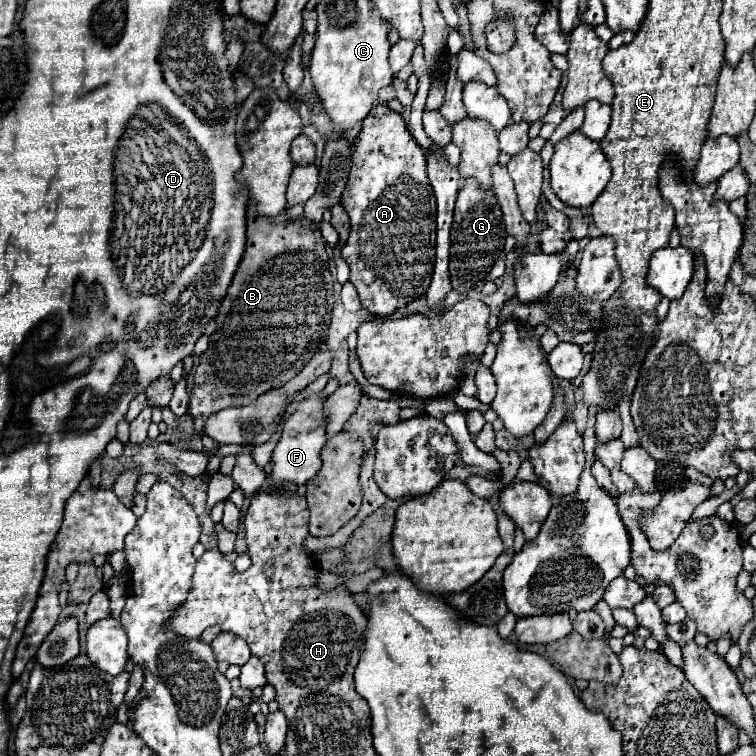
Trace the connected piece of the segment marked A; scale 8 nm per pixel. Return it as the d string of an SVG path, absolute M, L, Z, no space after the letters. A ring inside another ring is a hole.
M374 107L362 123L352 153L352 169L342 193L342 207L350 217L350 237L342 247L342 259L350 265L350 283L358 289L362 307L372 315L388 317L396 309L422 297L432 281L436 255L436 199L426 175L426 155L412 139L400 113L390 107ZM380 247L406 247L400 251L380 251Z

